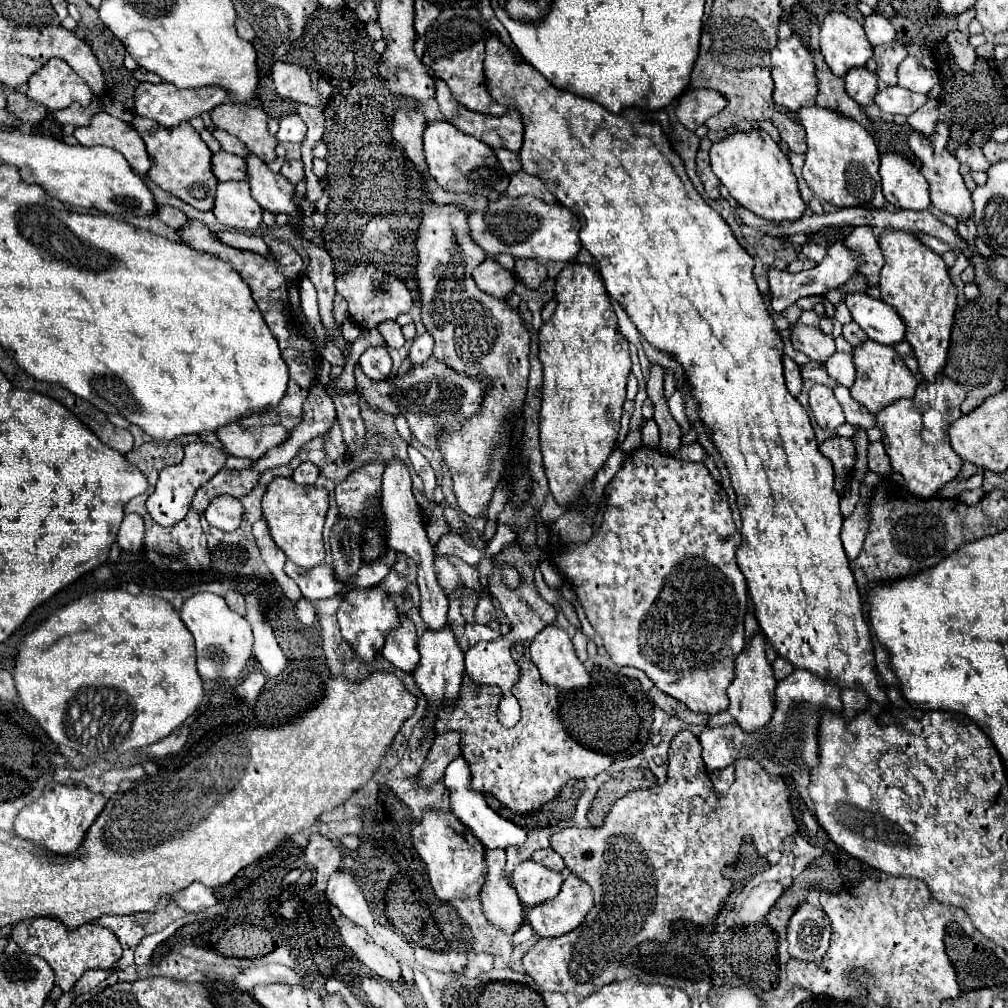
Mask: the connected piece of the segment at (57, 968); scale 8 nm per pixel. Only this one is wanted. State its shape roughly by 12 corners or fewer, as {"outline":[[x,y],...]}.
{"outline":[[26,919],[10,937],[48,961],[70,991],[88,969],[112,969],[118,937],[98,923],[68,931]]}

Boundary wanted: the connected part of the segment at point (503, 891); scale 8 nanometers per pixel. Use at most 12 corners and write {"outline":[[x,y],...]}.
{"outline":[[504,849],[486,851],[484,915],[500,929],[520,927],[522,905],[502,875]]}

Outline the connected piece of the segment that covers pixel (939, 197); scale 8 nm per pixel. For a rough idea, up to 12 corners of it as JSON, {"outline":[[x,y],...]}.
{"outline":[[948,125],[914,131],[910,149],[922,161],[932,205],[966,221],[970,191],[960,163],[946,151]]}

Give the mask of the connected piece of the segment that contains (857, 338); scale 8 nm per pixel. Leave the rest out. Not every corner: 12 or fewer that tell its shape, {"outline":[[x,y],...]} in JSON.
{"outline":[[854,321],[844,325],[846,341],[852,347],[868,339],[866,333]]}

